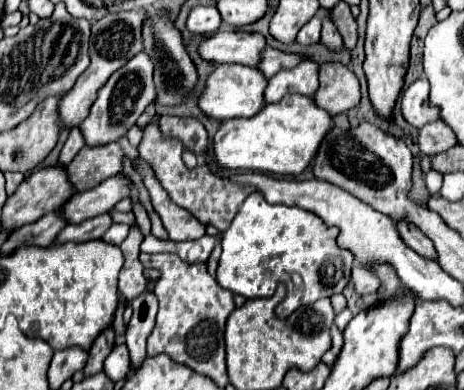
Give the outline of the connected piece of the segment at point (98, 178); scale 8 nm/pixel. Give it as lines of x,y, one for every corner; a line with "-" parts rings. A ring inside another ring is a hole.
117,143
103,147
83,147
69,163
67,175
73,189
89,191
109,177
123,173
123,151

